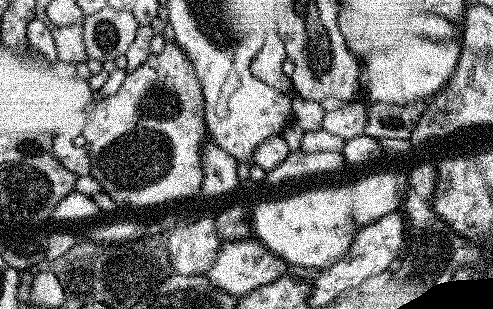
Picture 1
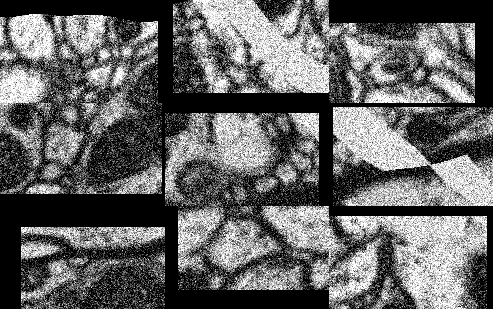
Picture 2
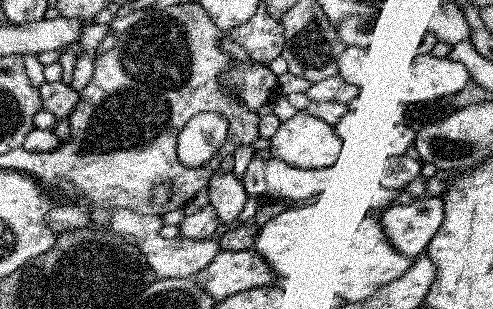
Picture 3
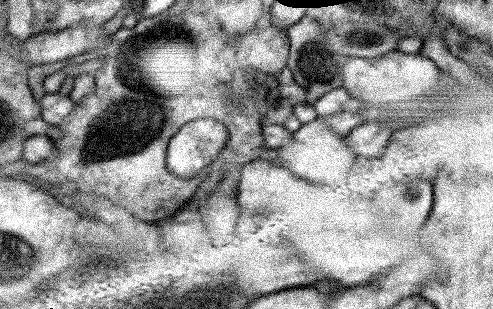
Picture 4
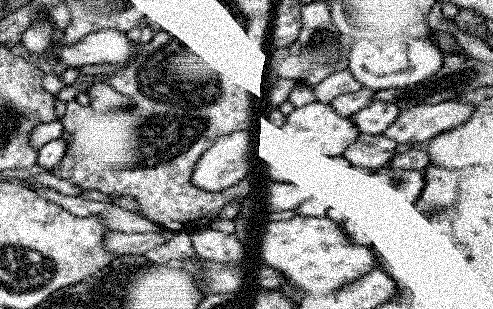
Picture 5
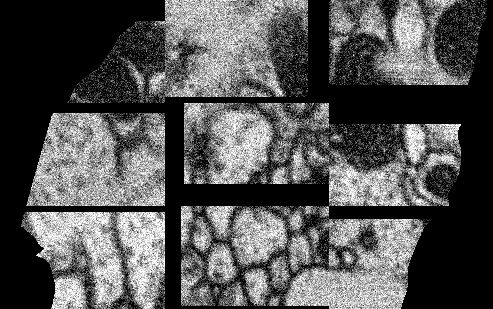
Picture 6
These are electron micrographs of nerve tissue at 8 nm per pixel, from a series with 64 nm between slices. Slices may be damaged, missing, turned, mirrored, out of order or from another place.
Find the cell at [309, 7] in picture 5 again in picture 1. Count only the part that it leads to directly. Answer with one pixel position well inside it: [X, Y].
[308, 21]

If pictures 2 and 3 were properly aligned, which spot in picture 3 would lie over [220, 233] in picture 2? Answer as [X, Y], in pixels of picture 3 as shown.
[203, 267]

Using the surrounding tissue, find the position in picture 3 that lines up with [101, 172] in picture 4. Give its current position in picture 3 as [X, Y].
[104, 163]

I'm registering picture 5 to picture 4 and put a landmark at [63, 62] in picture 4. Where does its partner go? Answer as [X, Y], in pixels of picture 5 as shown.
[83, 70]

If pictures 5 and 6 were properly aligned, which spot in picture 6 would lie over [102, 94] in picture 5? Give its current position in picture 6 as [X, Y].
[362, 0]

